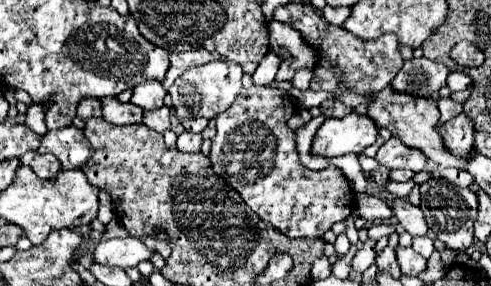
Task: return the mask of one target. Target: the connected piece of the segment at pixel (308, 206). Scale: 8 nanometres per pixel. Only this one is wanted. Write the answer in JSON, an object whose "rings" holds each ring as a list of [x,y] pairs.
{"rings":[[[249,87],[241,89],[233,105],[217,115],[217,135],[213,137],[213,147],[209,161],[213,171],[223,177],[243,201],[267,223],[271,223],[279,233],[287,237],[323,237],[333,223],[345,221],[353,211],[353,191],[345,175],[329,167],[325,171],[309,171],[301,165],[295,147],[295,133],[287,127],[289,117],[295,113],[295,101],[281,89],[273,87]]]}

